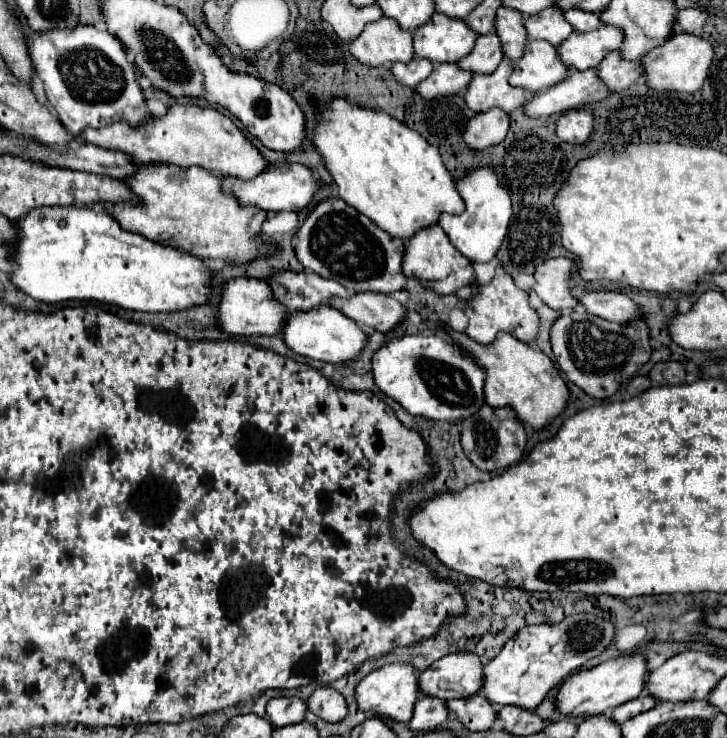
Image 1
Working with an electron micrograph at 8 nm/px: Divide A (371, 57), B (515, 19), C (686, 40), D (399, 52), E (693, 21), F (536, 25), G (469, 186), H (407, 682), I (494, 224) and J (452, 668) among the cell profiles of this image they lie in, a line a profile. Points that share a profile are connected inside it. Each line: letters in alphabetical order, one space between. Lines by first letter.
A D
B
C
E
F
G I
H
J

